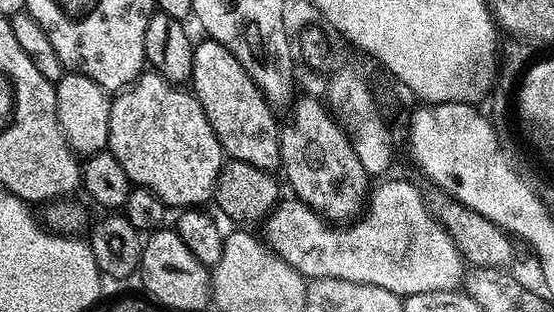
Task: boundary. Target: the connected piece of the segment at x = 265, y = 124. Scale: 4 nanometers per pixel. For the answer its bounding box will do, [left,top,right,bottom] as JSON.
[189,37,281,172]

